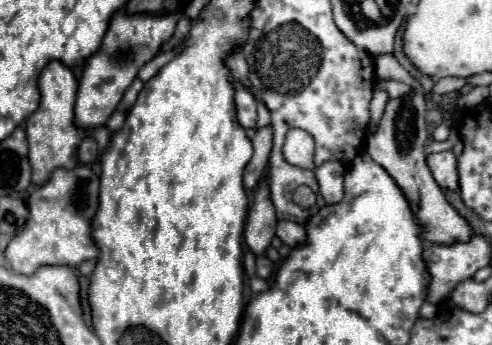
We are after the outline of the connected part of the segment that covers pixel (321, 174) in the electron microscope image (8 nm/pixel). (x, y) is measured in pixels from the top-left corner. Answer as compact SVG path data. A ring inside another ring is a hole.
M325 162L323 166L315 168L319 192L327 204L339 204L343 200L343 178L345 166L339 162Z

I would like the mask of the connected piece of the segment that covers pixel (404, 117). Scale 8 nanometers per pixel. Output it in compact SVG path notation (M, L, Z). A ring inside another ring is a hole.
M415 90L403 100L391 100L387 102L387 108L383 112L383 118L377 126L377 130L367 136L365 152L385 168L385 172L395 180L395 184L401 188L405 200L409 202L409 208L417 220L417 226L421 228L421 240L429 244L455 244L465 242L475 236L475 230L471 224L447 202L443 190L433 180L427 164L425 164L425 142L429 138L427 132L427 120L425 120L427 104L423 92Z

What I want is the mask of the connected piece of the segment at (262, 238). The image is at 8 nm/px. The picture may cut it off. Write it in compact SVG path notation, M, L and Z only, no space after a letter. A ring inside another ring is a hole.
M261 180L255 190L255 202L245 226L245 242L255 256L265 256L265 250L275 236L275 226L277 218L269 200L269 190L265 180Z

